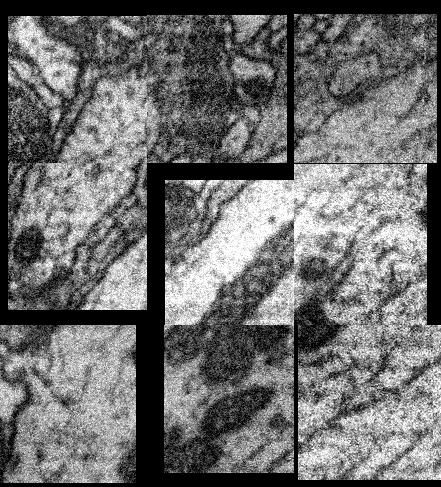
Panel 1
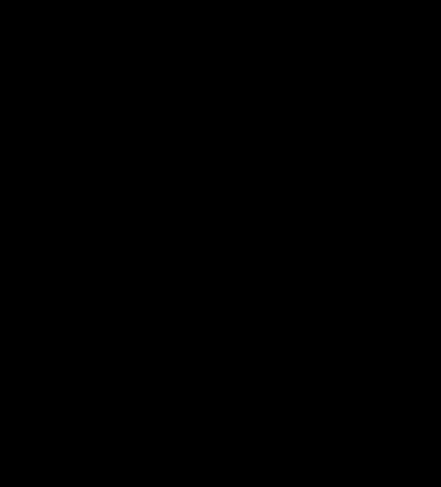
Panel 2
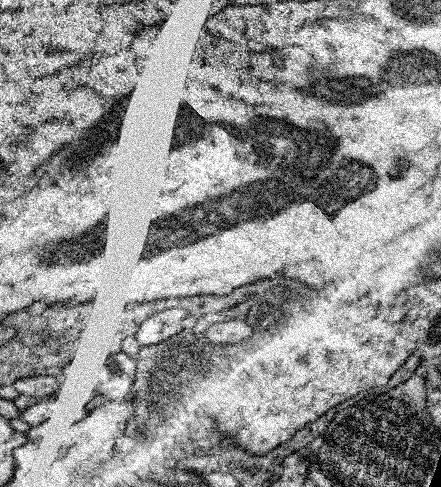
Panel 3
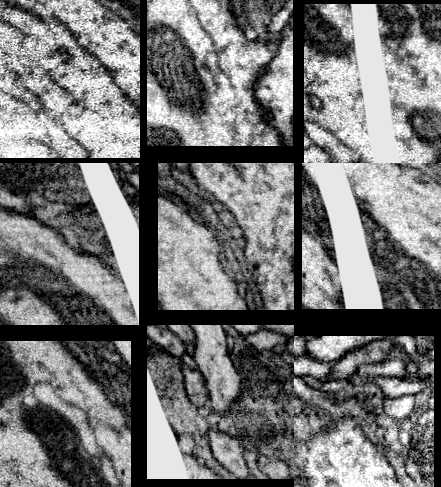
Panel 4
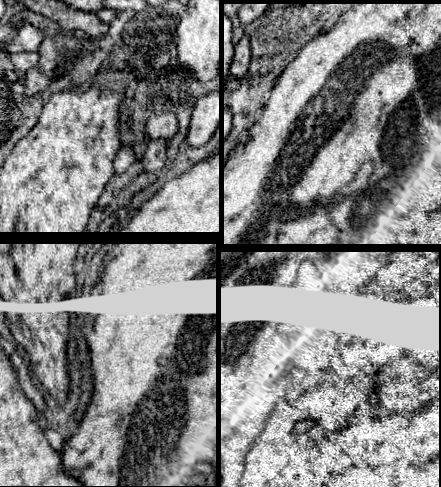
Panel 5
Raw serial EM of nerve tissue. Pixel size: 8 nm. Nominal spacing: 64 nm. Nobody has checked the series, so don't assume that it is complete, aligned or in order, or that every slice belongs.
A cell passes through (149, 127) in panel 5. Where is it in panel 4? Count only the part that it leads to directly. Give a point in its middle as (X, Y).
(276, 469)

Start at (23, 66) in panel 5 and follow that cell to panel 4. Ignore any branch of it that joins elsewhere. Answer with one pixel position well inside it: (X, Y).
(400, 408)

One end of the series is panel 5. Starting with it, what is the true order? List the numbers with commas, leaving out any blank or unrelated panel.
5, 4, 3, 1

